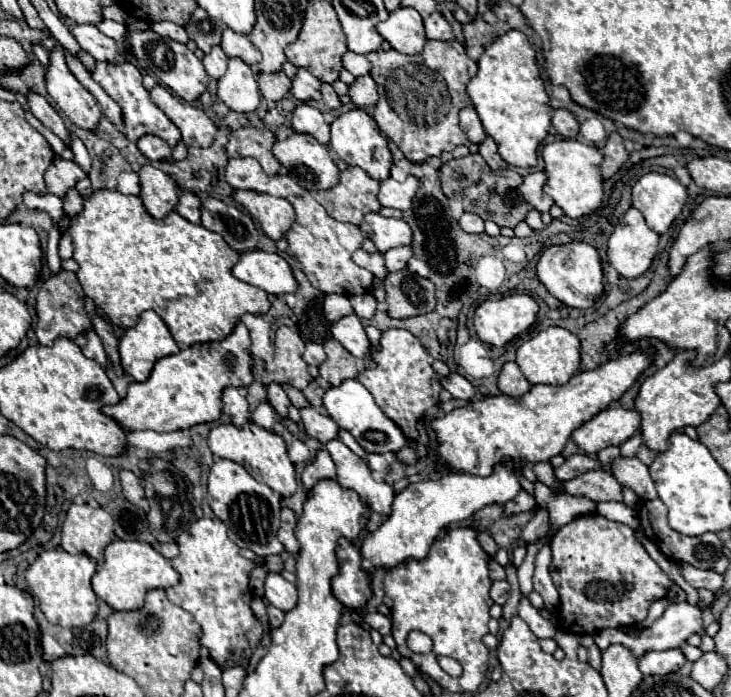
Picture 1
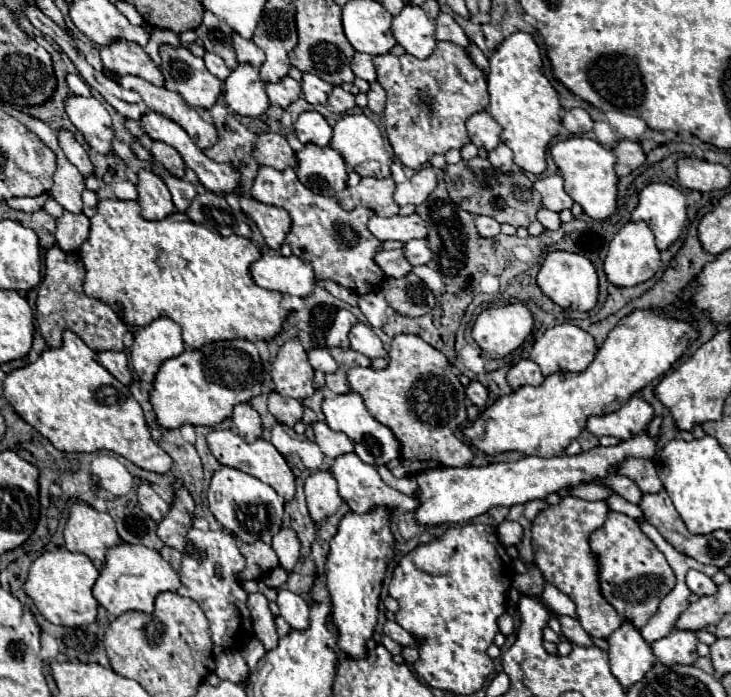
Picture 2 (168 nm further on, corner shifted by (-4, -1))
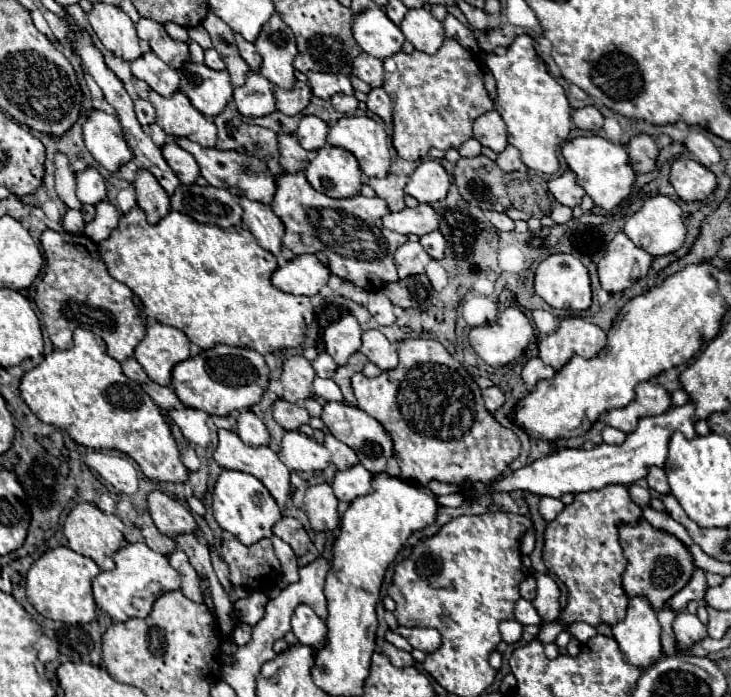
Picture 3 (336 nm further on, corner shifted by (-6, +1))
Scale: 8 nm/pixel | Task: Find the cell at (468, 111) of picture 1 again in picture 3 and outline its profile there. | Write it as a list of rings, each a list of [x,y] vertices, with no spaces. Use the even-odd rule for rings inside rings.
[[[491,110],[479,116],[473,124],[473,138],[495,152],[503,152],[507,148],[507,130],[499,112]]]

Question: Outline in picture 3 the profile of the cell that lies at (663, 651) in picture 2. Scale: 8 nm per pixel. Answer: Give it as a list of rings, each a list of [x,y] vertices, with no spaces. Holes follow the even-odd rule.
[[[679,612],[675,616],[673,630],[675,630],[675,638],[679,646],[685,646],[685,648],[707,638],[707,628],[699,622],[695,614],[689,614],[689,612]]]

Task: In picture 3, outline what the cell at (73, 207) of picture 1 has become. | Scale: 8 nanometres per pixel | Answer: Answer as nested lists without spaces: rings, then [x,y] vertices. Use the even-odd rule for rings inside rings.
[[[67,210],[61,224],[63,224],[63,230],[71,232],[71,234],[83,234],[83,228],[85,228],[83,214],[79,210]]]

